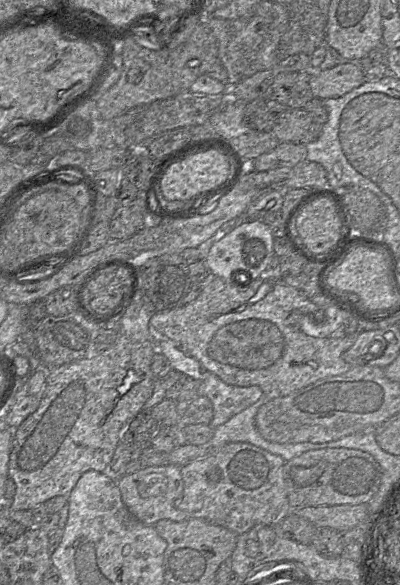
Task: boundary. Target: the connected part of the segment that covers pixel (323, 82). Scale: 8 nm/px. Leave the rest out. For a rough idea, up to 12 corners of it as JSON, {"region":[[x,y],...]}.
{"region":[[350,63],[312,71],[318,99],[339,98],[366,81]]}

